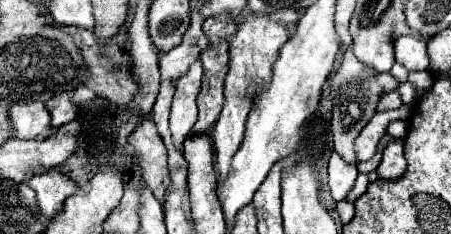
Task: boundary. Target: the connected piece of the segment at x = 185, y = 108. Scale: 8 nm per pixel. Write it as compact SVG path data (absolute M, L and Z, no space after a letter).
M197 60L191 66L191 70L177 82L169 128L173 134L173 144L179 152L183 150L185 136L191 132L193 124L197 122L197 94L201 88L201 76L203 76L203 70L201 70L201 62Z

